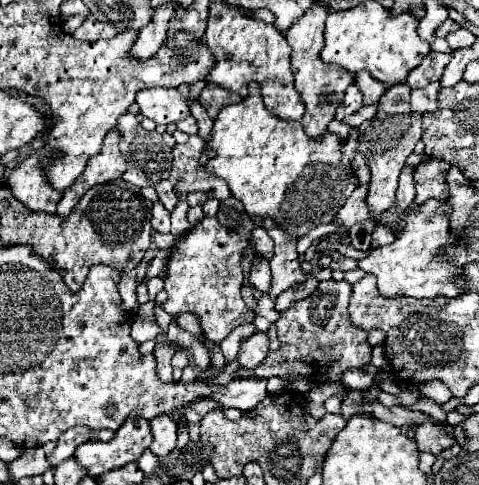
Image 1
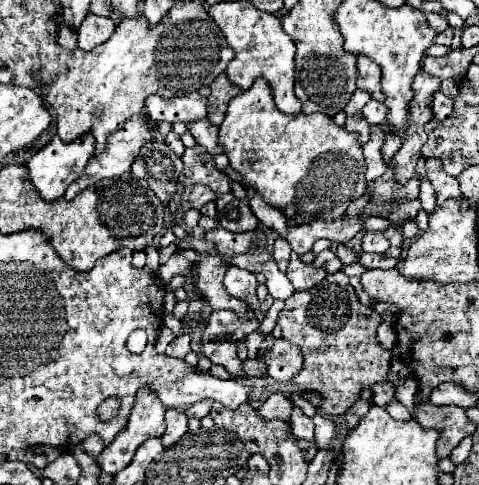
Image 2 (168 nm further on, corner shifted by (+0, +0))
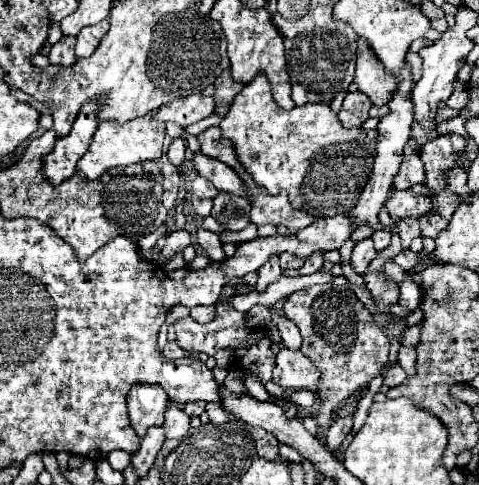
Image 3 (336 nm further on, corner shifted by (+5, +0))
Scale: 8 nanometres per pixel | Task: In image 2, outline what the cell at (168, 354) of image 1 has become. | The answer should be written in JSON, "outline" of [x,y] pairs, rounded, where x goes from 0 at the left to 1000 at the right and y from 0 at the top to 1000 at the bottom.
{"outline":[[[378,689],[361,705],[353,705],[344,730],[361,734],[361,738],[386,738],[386,730],[399,722],[395,709],[399,709],[399,693],[395,689]]]}

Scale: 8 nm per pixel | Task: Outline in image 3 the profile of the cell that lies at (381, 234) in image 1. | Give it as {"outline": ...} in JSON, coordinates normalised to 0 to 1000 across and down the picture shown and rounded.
{"outline":[[[764,491],[764,495],[743,499],[743,507],[739,507],[739,515],[735,515],[735,536],[731,536],[731,544],[735,544],[735,553],[739,553],[743,565],[760,569],[764,557],[768,557],[768,548],[772,548],[772,540],[777,540],[785,528],[789,528],[789,520],[781,515],[777,491]]]}

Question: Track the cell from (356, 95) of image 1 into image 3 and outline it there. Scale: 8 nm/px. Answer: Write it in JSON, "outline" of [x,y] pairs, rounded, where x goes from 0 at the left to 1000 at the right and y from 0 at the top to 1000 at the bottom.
{"outline":[[[752,186],[727,190],[727,198],[718,202],[718,214],[706,231],[706,243],[710,243],[714,260],[722,260],[722,264],[756,260],[760,247],[768,243],[772,219],[777,219],[777,210],[760,190],[752,190]]]}

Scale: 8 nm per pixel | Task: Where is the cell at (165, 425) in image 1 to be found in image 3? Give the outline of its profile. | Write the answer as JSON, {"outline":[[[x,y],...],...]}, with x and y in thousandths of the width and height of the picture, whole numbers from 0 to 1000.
{"outline":[[[351,837],[347,841],[342,887],[347,887],[347,903],[384,903],[397,887],[392,854],[372,837]]]}

